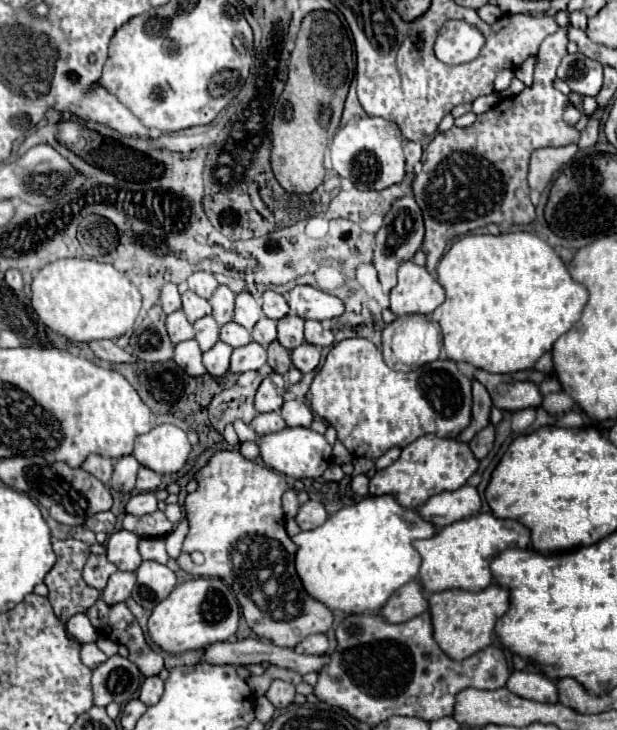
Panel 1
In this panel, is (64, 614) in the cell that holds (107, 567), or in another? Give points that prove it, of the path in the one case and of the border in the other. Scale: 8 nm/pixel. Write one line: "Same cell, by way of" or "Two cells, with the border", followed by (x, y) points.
Two cells, with the border (91, 554), (88, 557), (86, 564), (84, 565), (82, 577), (90, 587), (93, 587), (94, 589), (97, 589), (101, 592)

